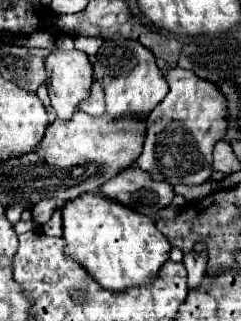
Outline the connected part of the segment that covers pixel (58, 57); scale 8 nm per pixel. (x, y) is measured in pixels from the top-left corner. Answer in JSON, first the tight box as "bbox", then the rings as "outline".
{"bbox":[45,50,93,120],"outline":[[[57,50],[51,56],[45,58],[45,68],[47,68],[47,88],[49,88],[49,96],[51,96],[51,106],[57,114],[57,118],[67,120],[73,118],[73,114],[79,108],[79,102],[83,102],[83,98],[87,98],[87,94],[91,92],[91,84],[93,84],[93,66],[87,60],[85,52],[79,50]]]}

